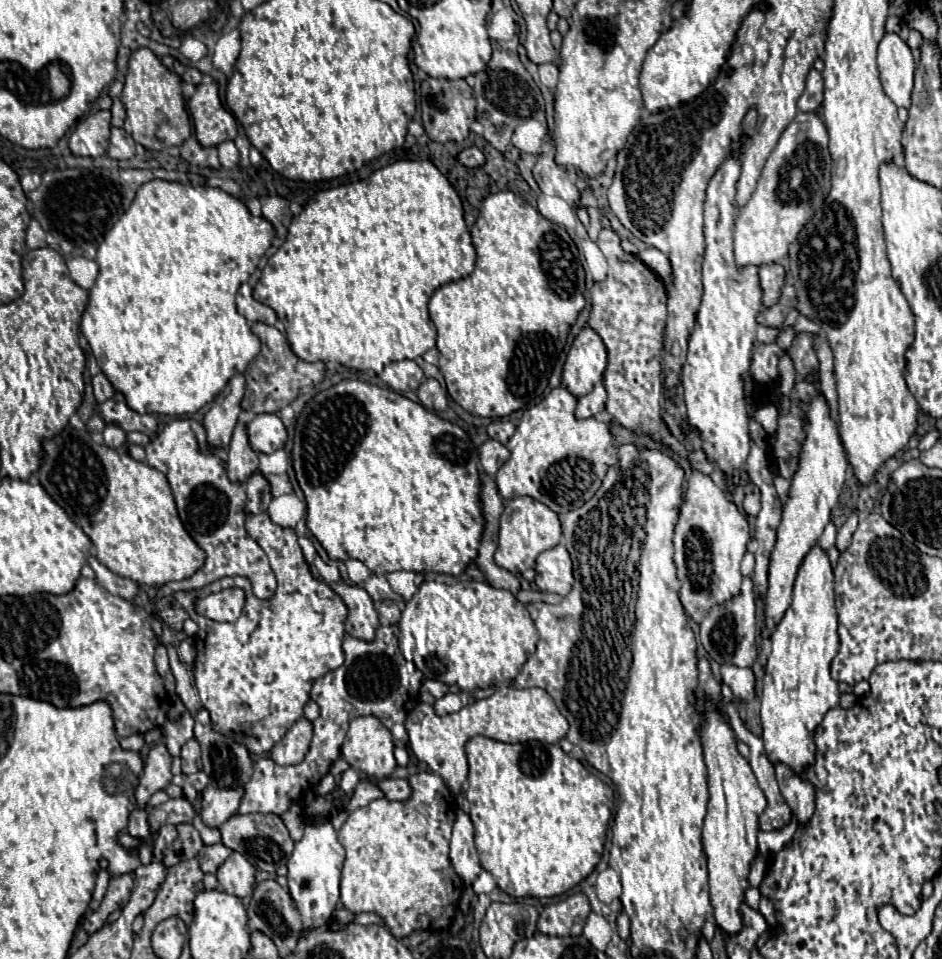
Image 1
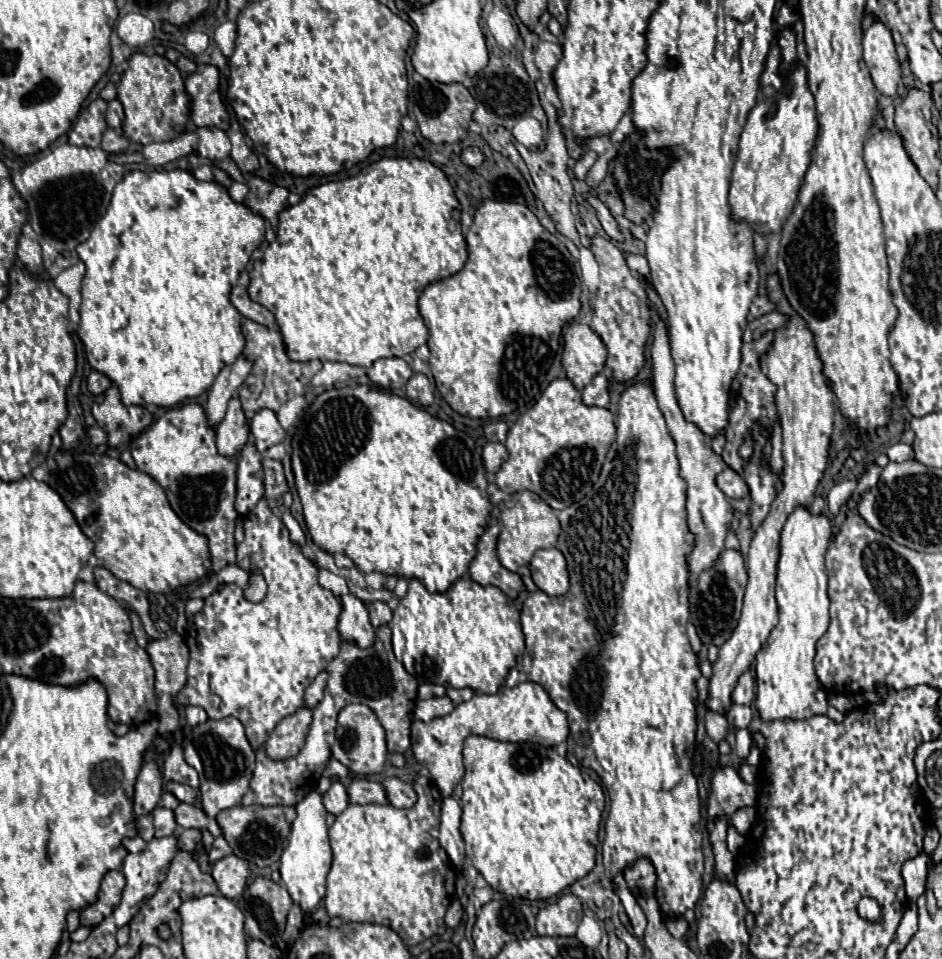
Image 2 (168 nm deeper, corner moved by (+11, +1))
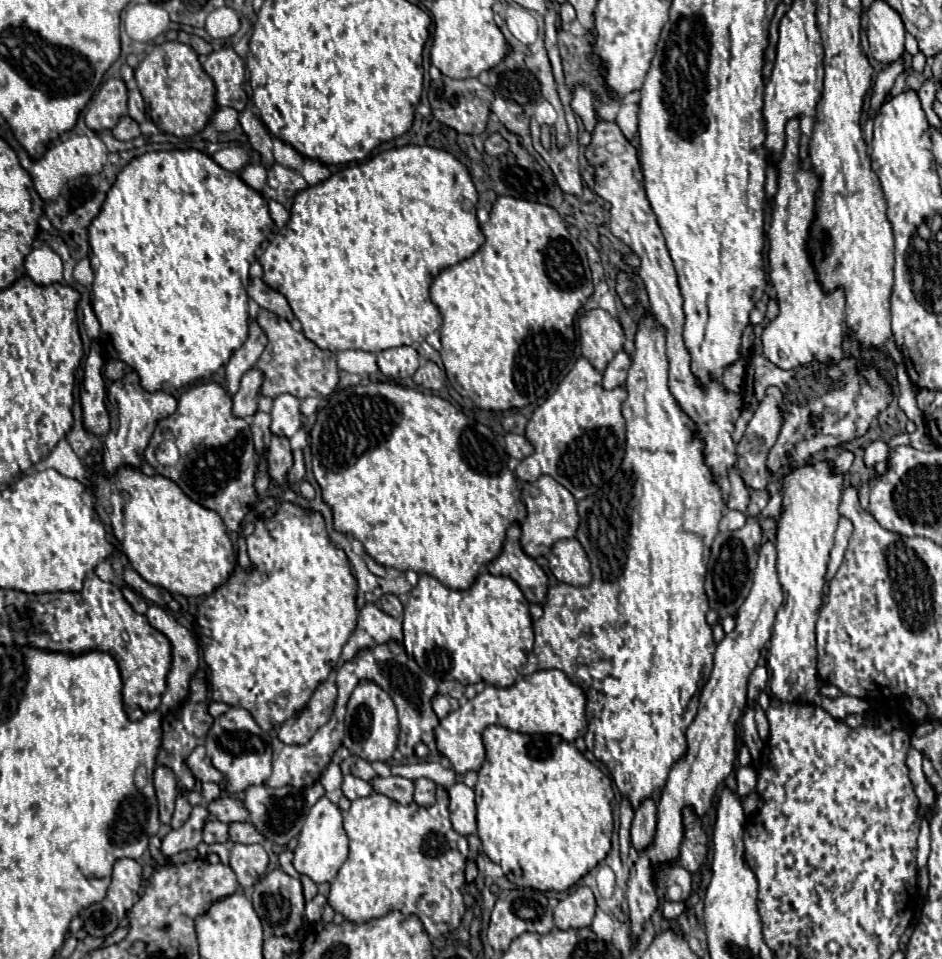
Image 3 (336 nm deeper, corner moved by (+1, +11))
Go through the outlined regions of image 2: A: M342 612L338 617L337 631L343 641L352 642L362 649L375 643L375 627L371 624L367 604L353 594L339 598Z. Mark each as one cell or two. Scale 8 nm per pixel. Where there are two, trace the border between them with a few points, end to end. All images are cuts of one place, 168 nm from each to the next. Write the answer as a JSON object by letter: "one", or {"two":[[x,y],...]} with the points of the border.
{"A":"one"}

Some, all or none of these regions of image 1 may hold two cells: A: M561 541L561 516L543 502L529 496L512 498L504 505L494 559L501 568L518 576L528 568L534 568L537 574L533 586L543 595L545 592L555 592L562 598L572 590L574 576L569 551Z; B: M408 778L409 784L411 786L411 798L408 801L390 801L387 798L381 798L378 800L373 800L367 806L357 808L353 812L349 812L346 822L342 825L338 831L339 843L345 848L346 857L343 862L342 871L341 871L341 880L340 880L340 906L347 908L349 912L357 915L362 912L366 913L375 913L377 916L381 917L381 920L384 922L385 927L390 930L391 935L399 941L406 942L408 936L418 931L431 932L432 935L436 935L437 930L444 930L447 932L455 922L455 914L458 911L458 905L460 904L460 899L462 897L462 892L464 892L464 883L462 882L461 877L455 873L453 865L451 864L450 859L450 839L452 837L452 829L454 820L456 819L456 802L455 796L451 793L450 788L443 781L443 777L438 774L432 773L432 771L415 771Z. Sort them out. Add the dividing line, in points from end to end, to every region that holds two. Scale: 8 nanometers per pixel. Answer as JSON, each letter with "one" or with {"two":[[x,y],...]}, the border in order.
{"A":{"two":[[560,542],[545,549],[535,559],[534,567]]},"B":"one"}

